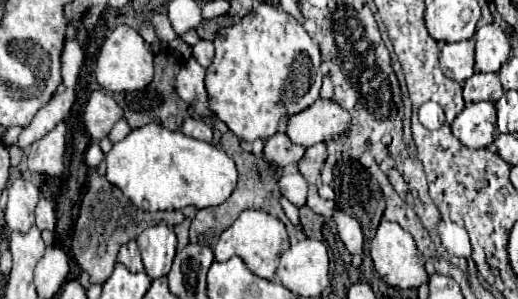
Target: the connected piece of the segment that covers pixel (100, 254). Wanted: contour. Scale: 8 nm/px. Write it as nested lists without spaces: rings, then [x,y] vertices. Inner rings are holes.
[[[96,171],[90,173],[90,187],[82,199],[80,215],[74,225],[74,237],[72,237],[72,253],[80,265],[82,271],[90,273],[92,283],[104,283],[114,265],[118,249],[136,239],[146,227],[152,225],[152,215],[148,211],[142,211],[134,207],[118,187],[110,185],[108,179],[98,177]]]

